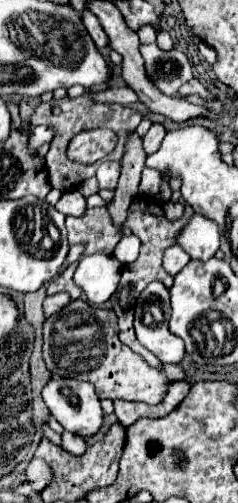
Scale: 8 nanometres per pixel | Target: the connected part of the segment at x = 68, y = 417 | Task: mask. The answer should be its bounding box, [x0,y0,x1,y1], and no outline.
[42,378,104,436]

